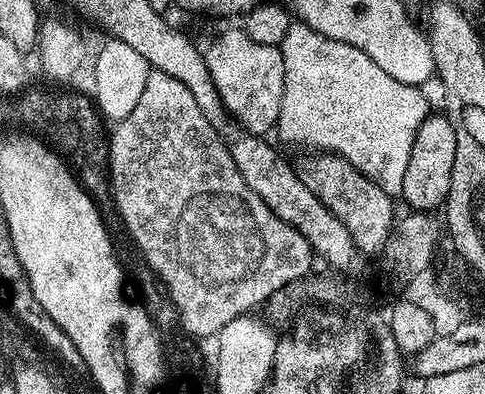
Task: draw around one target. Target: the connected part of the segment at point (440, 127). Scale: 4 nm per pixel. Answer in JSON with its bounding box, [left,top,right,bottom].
[402,114,457,213]

